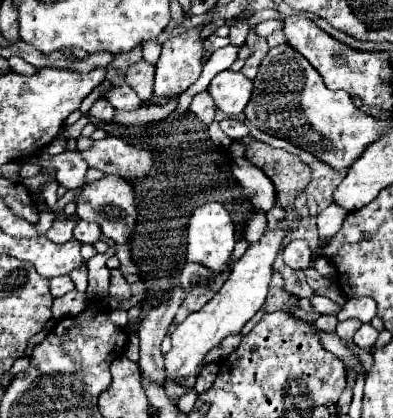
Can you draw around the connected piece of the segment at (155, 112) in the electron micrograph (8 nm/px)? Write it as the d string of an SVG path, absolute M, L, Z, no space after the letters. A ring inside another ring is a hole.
M177 98L169 100L167 104L151 104L151 106L141 106L135 112L115 112L115 122L117 124L145 124L145 122L155 122L155 120L165 120L177 106Z

